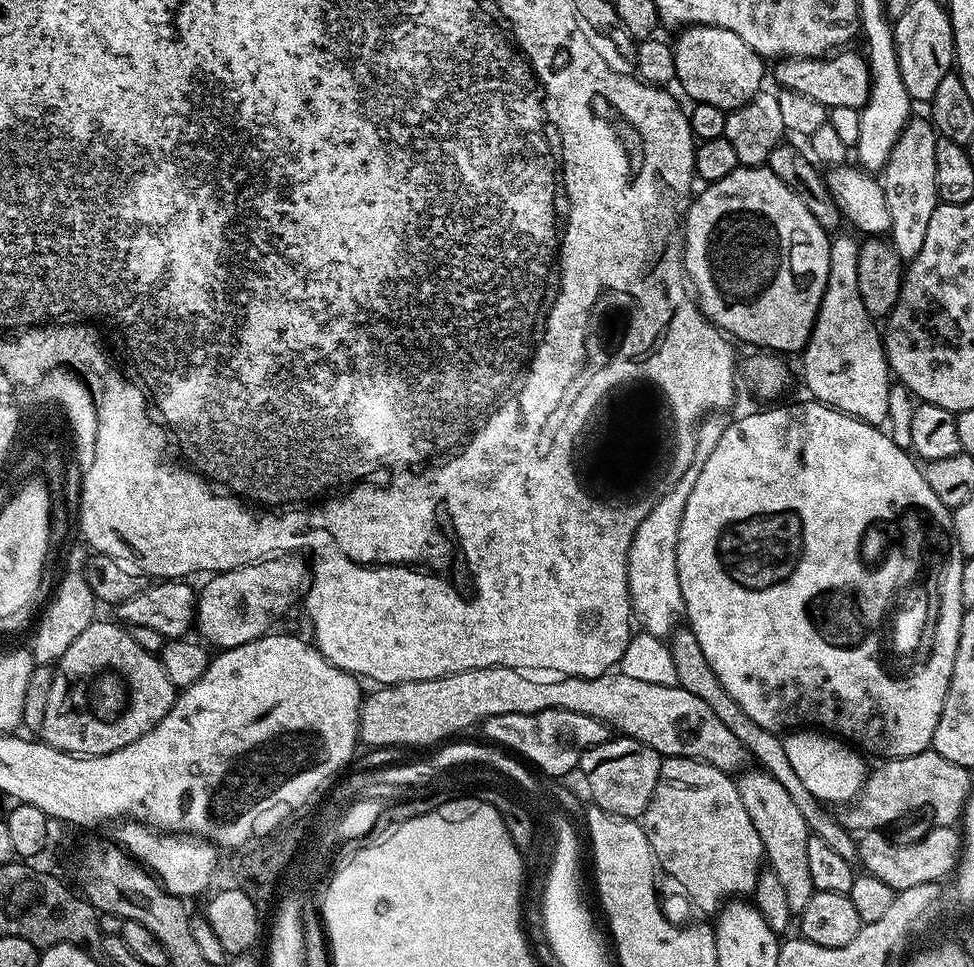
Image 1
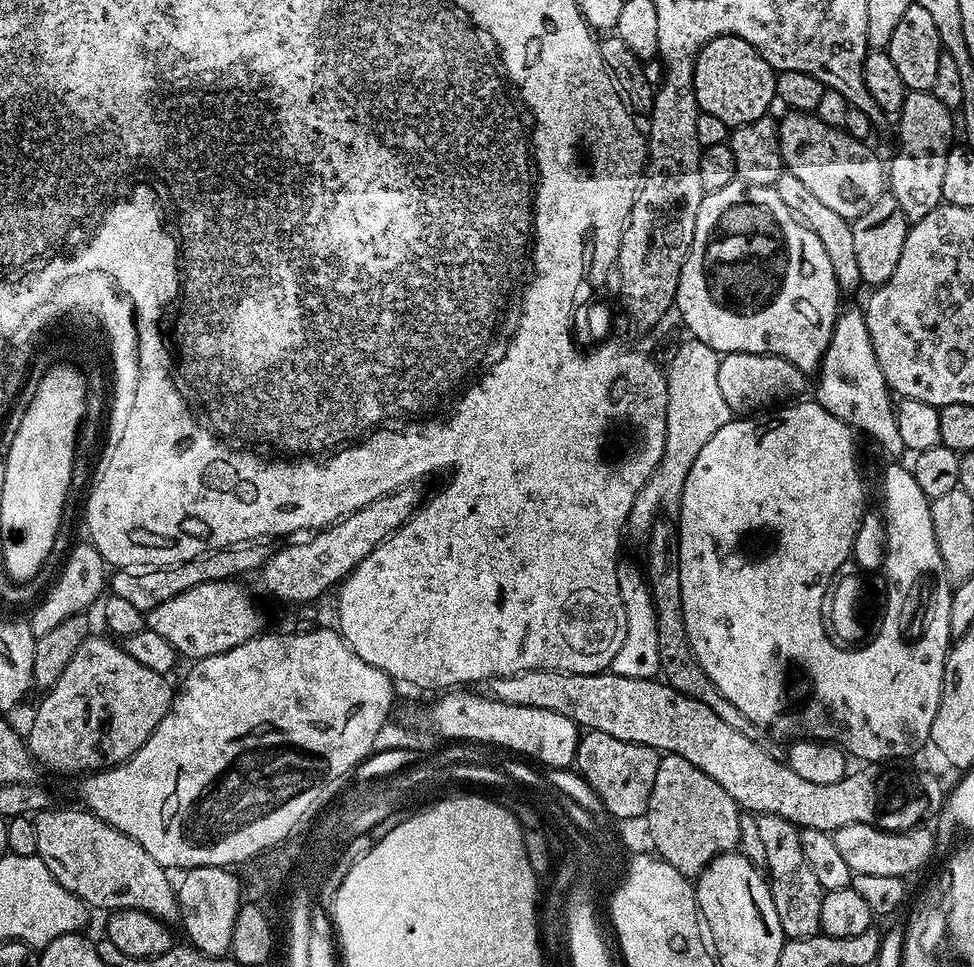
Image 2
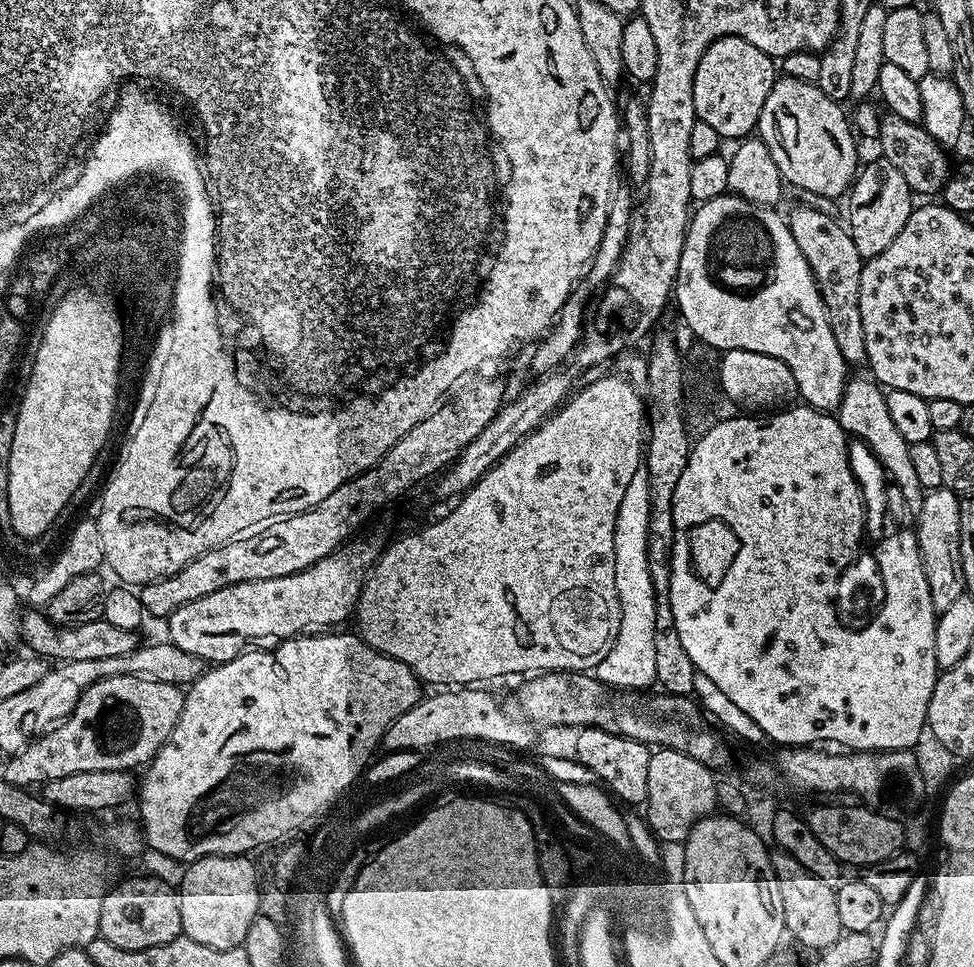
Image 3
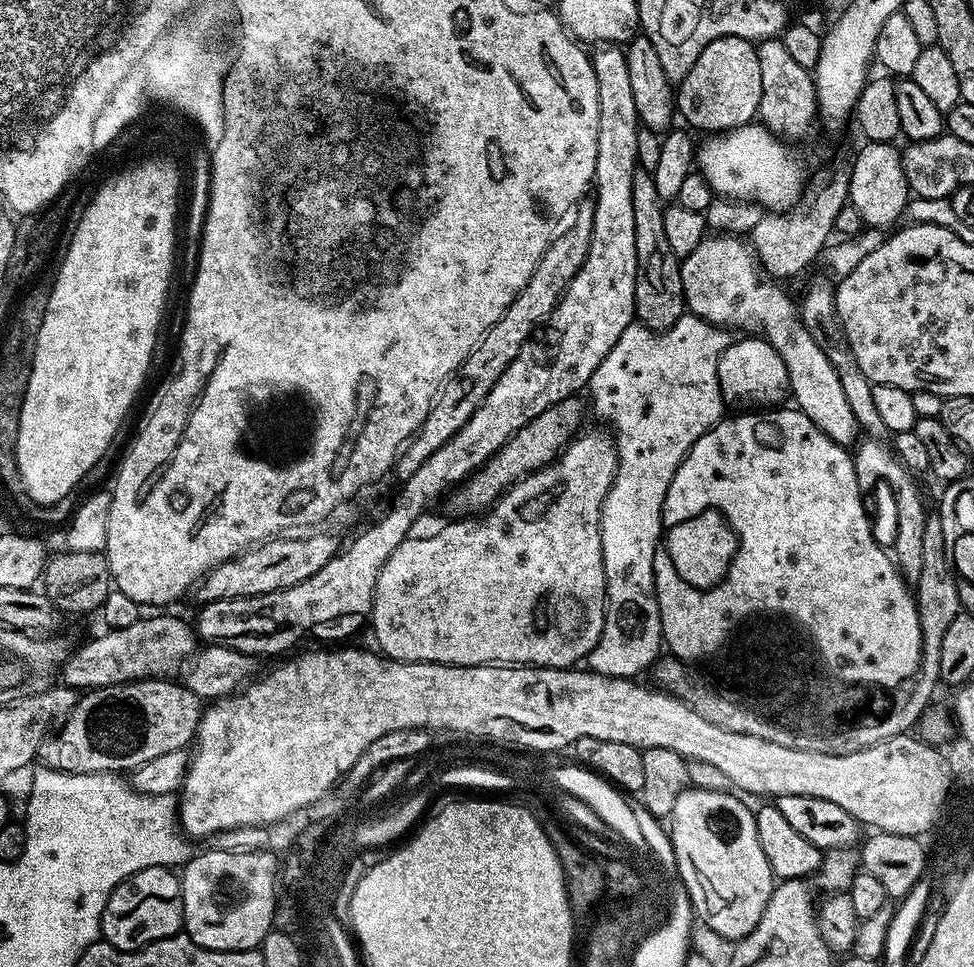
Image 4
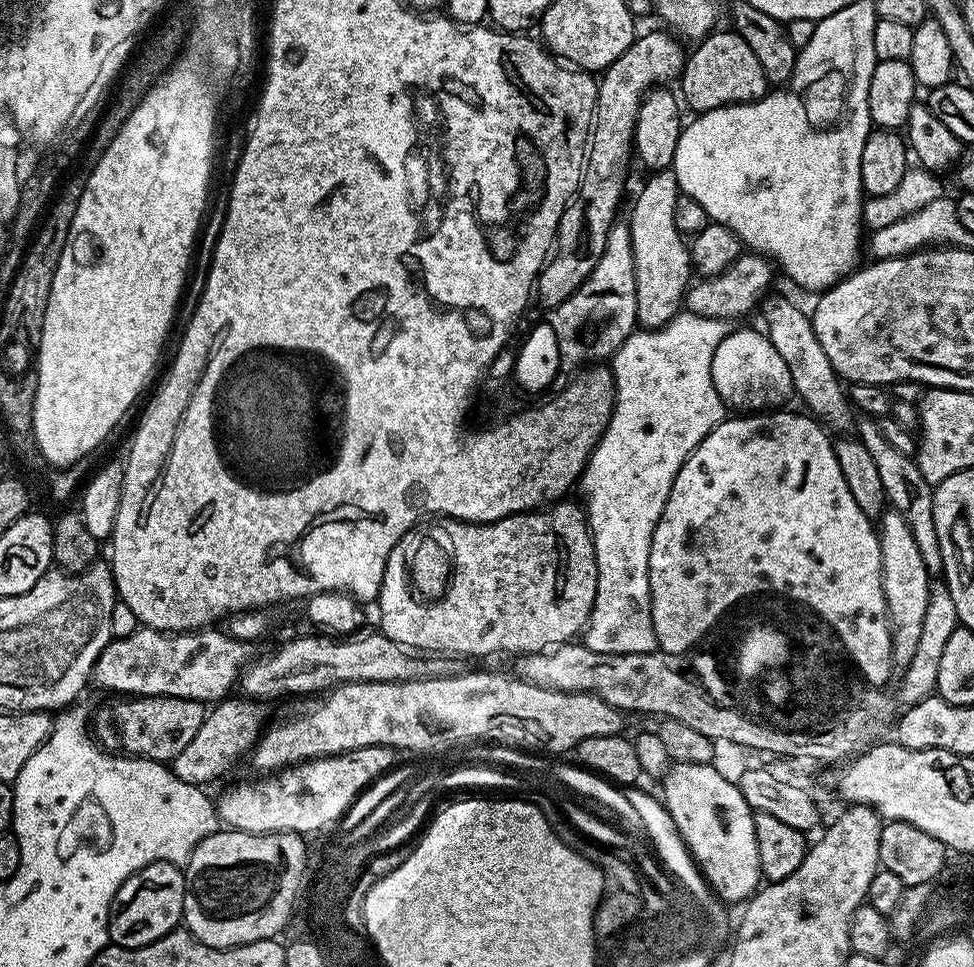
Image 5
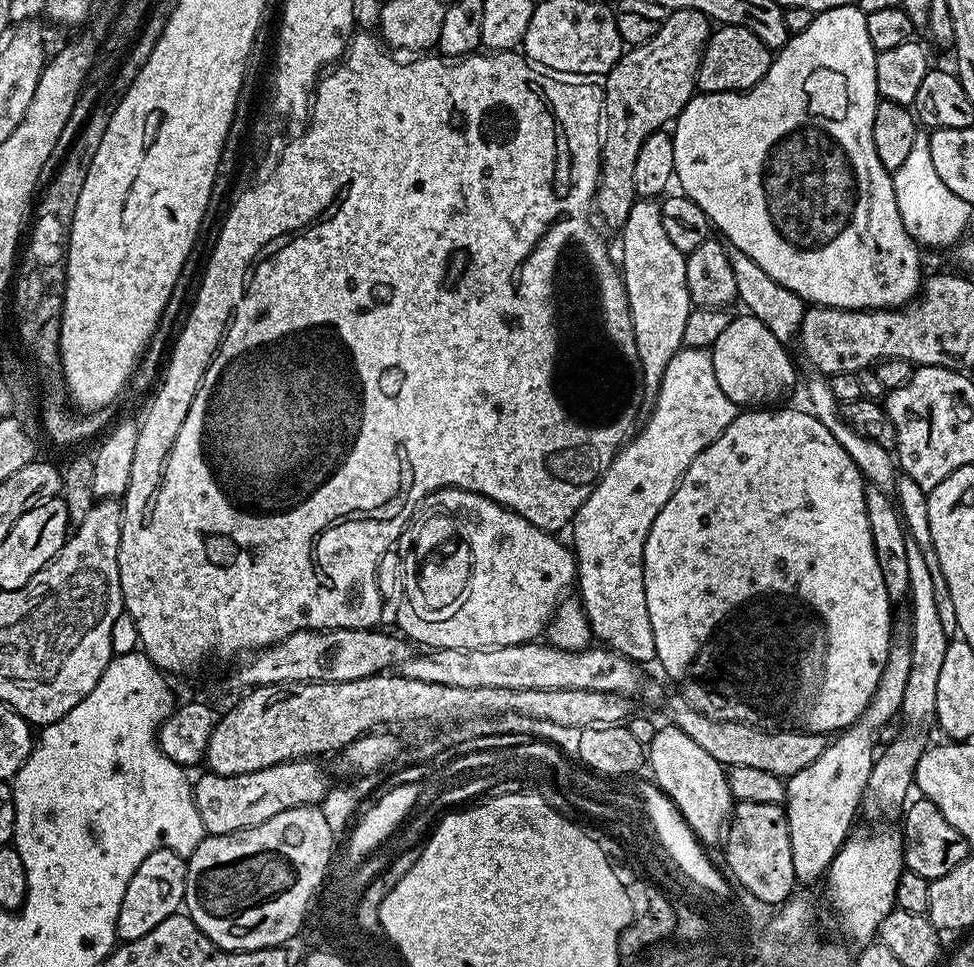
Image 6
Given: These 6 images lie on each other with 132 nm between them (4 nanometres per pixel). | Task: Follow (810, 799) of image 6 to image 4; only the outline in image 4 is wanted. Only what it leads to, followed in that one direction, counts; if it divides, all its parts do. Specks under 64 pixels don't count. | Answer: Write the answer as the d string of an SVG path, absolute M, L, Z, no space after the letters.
M864 438L859 441L856 450L854 463L857 473L863 474L865 477L868 475L872 480L881 480L892 491L892 512L896 515L896 533L892 536L890 552L901 576L909 582L915 582L918 574L922 574L922 538L930 515L929 509L924 509L924 500L920 497L919 486L916 485L917 477L901 464L900 457L887 443Z

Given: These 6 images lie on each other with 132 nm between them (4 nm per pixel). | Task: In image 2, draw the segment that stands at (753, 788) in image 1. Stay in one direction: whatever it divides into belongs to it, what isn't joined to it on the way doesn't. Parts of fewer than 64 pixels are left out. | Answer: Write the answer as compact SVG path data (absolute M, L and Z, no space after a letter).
M760 814L756 820L759 837L766 849L766 879L772 889L774 910L778 910L778 922L785 937L797 940L821 935L822 898L826 890L818 882L814 870L810 870L810 862L806 862L806 857L802 855L800 829L786 818L778 818L774 814Z

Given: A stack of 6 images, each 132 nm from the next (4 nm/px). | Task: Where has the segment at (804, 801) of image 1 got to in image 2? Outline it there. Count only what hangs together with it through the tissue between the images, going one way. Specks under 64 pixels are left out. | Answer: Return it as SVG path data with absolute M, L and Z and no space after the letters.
M658 518L652 524L651 530L648 531L646 537L648 561L642 564L642 571L652 595L652 605L656 611L660 676L664 683L670 685L674 690L702 702L702 706L710 706L710 710L714 710L714 714L718 714L718 718L722 718L722 722L734 726L734 730L738 730L738 734L744 735L745 738L750 738L750 742L754 742L754 746L762 746L762 750L766 750L766 754L770 754L770 758L784 760L786 756L785 745L771 736L765 728L759 728L754 722L750 722L750 718L746 718L746 714L742 714L742 710L738 710L738 706L734 706L734 702L726 699L714 686L714 682L710 682L706 670L702 670L695 654L692 653L692 647L686 634L686 618L682 614L680 554L679 551L674 550L674 545L678 540L678 532L673 521L671 524L670 521L664 519Z

